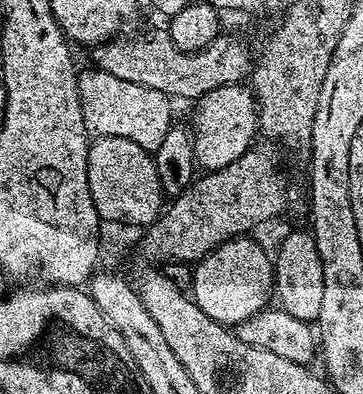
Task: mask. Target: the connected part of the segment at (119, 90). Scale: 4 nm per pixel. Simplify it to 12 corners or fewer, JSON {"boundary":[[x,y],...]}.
{"boundary":[[94,66],[78,73],[88,133],[150,154],[172,97]]}

